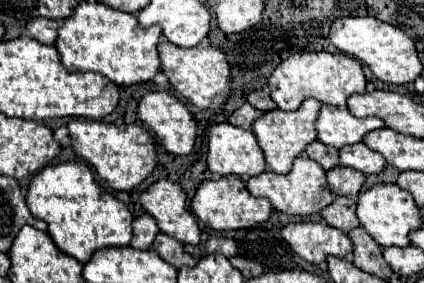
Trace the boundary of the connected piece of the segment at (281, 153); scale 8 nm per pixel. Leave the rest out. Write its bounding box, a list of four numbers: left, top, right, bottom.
[253,99,321,175]

